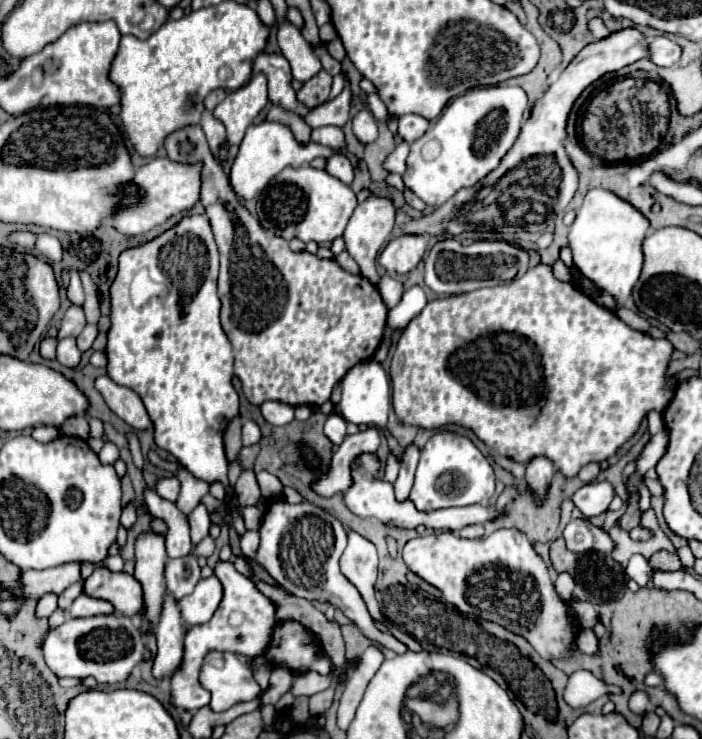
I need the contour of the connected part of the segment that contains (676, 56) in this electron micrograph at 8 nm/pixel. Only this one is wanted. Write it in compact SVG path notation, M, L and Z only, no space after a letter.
M659 36L659 38L653 38L649 42L649 58L657 64L657 66L673 66L681 60L681 54L683 54L683 48L673 42L671 38L667 36Z

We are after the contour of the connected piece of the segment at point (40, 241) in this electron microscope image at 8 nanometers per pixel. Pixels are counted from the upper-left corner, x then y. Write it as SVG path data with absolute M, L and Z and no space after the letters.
M39 234L35 248L39 250L41 256L45 256L45 258L51 260L51 262L61 260L61 252L63 252L61 242L59 242L55 236L51 236L51 234Z

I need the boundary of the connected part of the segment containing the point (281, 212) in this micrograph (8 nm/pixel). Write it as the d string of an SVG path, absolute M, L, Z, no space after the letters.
M301 166L285 168L265 186L257 198L257 216L265 230L285 240L299 238L303 242L327 242L343 234L355 206L357 198L347 184L329 176L325 170Z

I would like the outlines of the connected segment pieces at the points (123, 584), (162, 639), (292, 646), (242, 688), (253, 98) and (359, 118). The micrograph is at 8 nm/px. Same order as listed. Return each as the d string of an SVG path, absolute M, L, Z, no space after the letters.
M95 568L95 572L83 580L83 592L91 598L111 602L123 616L133 618L143 612L143 590L131 574Z
M167 596L163 602L163 610L159 616L159 624L155 628L157 638L157 654L153 658L153 676L169 678L175 670L179 670L179 662L183 662L183 636L185 628L181 624L181 614L177 602Z
M293 620L275 626L267 658L271 658L271 662L287 662L287 668L297 672L315 670L327 674L331 670L331 662L319 656L319 646L313 642L313 634Z
M209 652L199 680L211 692L213 712L225 712L239 702L249 702L261 692L251 666L233 652Z
M257 74L249 84L241 86L235 92L229 92L227 98L217 104L213 116L219 118L227 130L227 140L239 144L247 126L257 118L257 114L267 104L267 80L263 74Z
M359 110L353 118L353 132L359 142L371 144L377 138L377 120L371 116L369 110Z

